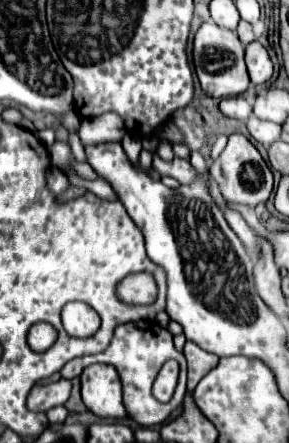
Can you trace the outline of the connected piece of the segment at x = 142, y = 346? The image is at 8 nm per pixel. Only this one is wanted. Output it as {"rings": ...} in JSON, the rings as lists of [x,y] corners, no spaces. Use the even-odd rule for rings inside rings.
{"rings":[[[127,322],[127,324],[119,324],[115,328],[113,340],[111,340],[111,344],[109,344],[109,348],[105,352],[69,360],[61,368],[61,376],[67,378],[67,380],[77,378],[81,374],[81,370],[85,366],[93,364],[93,362],[103,362],[103,364],[115,366],[115,370],[119,372],[119,378],[121,378],[121,386],[123,386],[123,406],[125,406],[129,418],[137,420],[137,424],[141,424],[141,426],[159,426],[159,424],[163,424],[163,420],[167,420],[169,414],[177,406],[181,406],[181,402],[183,402],[183,396],[185,396],[185,380],[187,380],[187,362],[185,362],[185,356],[175,350],[171,332],[169,330],[163,330],[155,322]],[[167,360],[177,360],[179,362],[179,382],[177,382],[177,388],[175,388],[173,398],[167,404],[161,404],[151,394],[151,386],[153,386],[153,380],[155,380],[157,372],[161,370],[161,366]]]}

